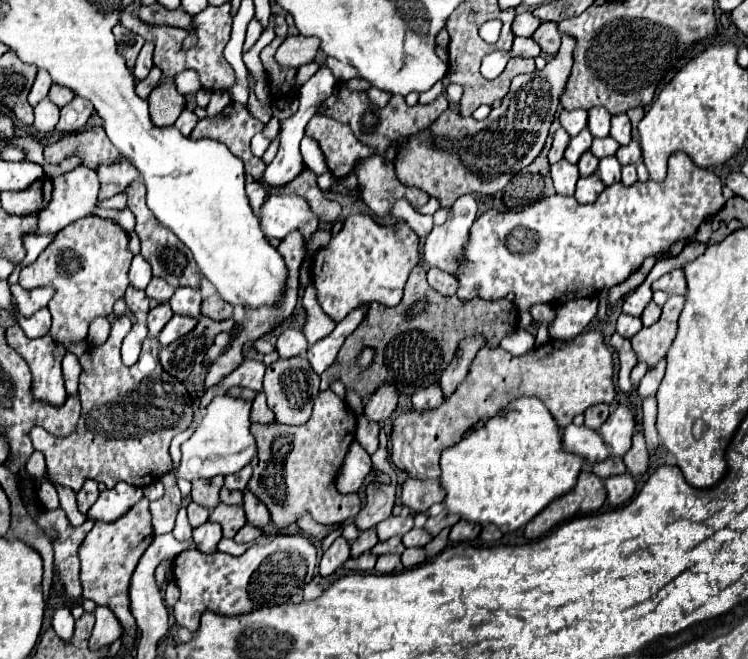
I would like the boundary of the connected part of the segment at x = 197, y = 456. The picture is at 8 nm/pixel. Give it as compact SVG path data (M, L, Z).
M229 394L215 396L211 404L205 410L205 416L193 436L181 444L181 466L177 470L177 478L185 480L197 480L197 478L213 478L217 472L229 472L235 474L243 466L251 462L251 458L257 454L255 440L249 432L249 412L251 412L251 400L233 398Z

